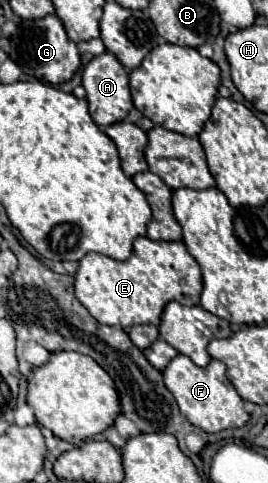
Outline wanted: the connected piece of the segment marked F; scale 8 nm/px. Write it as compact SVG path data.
M178 354L174 360L170 360L162 374L166 388L172 392L180 412L190 420L190 424L206 432L220 432L226 428L240 428L248 422L250 416L244 410L244 400L226 378L226 366L220 360L210 360L206 368L200 368L188 356Z

